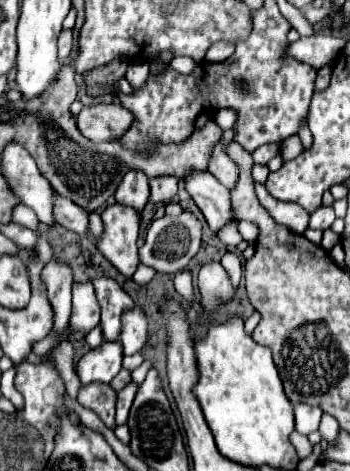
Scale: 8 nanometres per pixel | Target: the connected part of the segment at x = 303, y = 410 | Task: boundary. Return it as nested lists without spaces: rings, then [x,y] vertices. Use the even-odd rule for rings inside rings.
[[[296,404],[294,414],[296,414],[296,430],[300,434],[310,434],[310,432],[318,430],[320,416],[322,416],[320,408],[314,408],[310,404]]]

